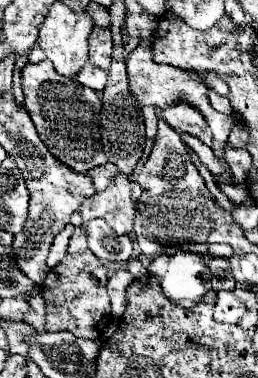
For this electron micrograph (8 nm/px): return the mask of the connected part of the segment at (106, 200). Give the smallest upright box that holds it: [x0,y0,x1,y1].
[80,174,136,234]

